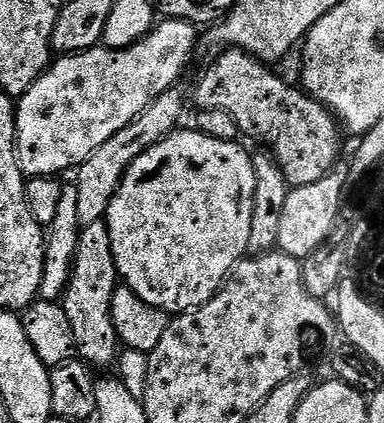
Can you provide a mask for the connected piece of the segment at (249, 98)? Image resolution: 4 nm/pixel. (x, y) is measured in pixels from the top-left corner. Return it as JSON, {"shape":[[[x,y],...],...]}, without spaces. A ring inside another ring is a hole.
{"shape":[[[231,48],[225,49],[220,52],[220,55],[209,64],[204,70],[204,75],[196,82],[196,102],[197,107],[200,110],[221,110],[226,112],[234,120],[237,131],[241,135],[245,134],[248,138],[253,138],[256,142],[261,142],[261,147],[266,148],[267,153],[272,155],[273,160],[278,164],[278,168],[282,168],[282,176],[288,181],[289,187],[293,186],[305,186],[306,184],[314,184],[314,180],[322,180],[322,176],[326,176],[330,171],[337,169],[338,163],[336,162],[340,158],[340,134],[342,135],[342,126],[338,121],[335,114],[332,113],[328,107],[323,106],[319,100],[312,97],[311,94],[305,92],[299,85],[291,86],[288,82],[283,82],[278,75],[275,74],[275,69],[269,68],[260,62],[259,59],[252,57],[252,55],[247,54],[244,50],[233,50]]]}

